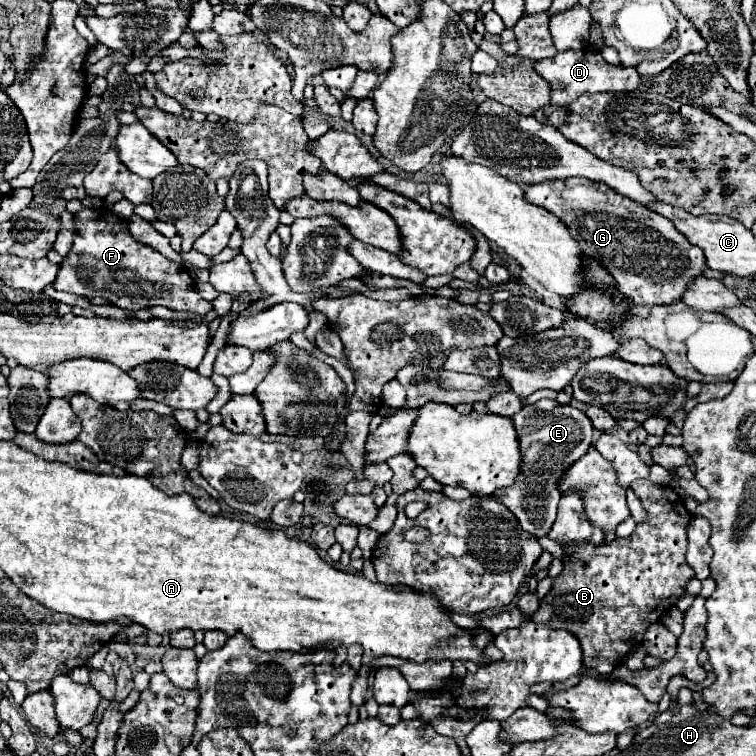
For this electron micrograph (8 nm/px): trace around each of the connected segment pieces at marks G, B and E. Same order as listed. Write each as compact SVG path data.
M584 177L542 181L528 185L524 199L554 213L570 229L582 253L604 265L610 275L614 275L618 289L636 305L652 307L680 301L686 285L706 269L702 249L690 245L686 237L674 229L672 221L606 189L606 185Z
M636 479L630 489L642 501L646 519L636 525L630 537L616 537L604 545L568 543L564 549L564 571L554 579L550 593L540 601L538 611L532 621L554 625L556 629L566 629L574 633L582 645L582 661L586 667L596 669L600 675L610 675L630 653L632 647L642 643L642 637L650 623L660 621L666 611L670 611L676 601L686 593L686 583L694 577L694 569L686 565L686 525L692 515L686 511L682 497L664 485L656 485L650 479Z
M540 399L534 405L524 405L522 411L512 417L512 421L518 433L518 445L522 455L520 473L514 485L498 489L492 497L504 503L516 515L520 527L526 533L534 537L544 537L550 533L556 519L556 507L562 495L558 489L558 481L590 449L594 427L584 413L570 405L560 405L554 399Z

